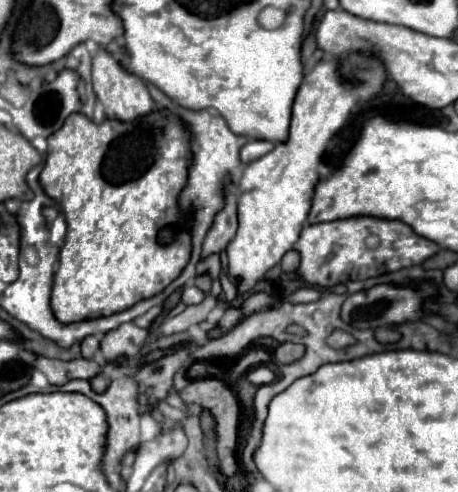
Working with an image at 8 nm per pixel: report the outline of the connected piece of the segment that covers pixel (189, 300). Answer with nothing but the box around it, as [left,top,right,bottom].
[181,285,205,305]

